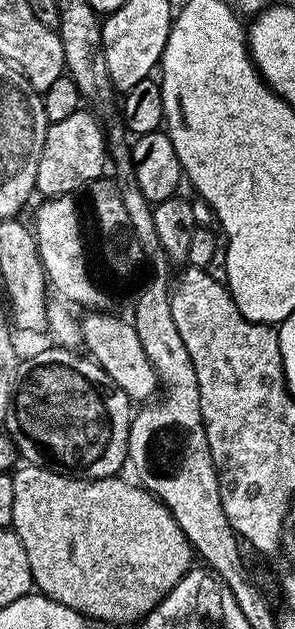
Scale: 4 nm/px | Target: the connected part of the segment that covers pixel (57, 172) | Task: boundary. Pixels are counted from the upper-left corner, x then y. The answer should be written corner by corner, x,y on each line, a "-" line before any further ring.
81,110
70,114
70,118
62,118
62,122
49,124
46,142
42,146
42,158
38,162
38,178
36,179
36,192
44,198
53,196
72,196
76,191
83,189
94,180
105,175
105,166
109,163
108,141
101,121
91,111

